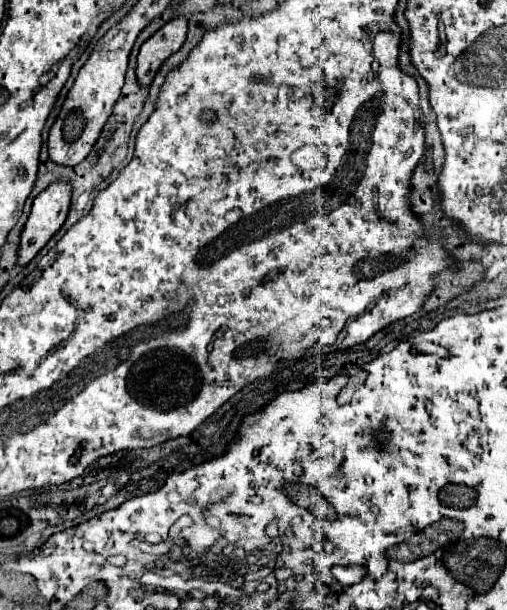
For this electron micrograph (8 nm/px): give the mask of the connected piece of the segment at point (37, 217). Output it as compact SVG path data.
M55 182L43 190L35 200L27 224L21 232L17 266L27 266L37 252L63 226L71 204L71 188L65 182Z

